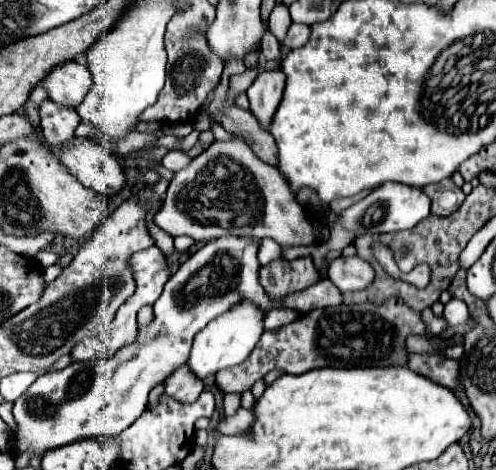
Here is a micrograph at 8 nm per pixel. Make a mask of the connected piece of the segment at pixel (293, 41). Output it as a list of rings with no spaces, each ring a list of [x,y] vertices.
[[[291,24],[283,44],[285,44],[285,48],[293,50],[293,48],[303,46],[307,42],[307,38],[309,38],[309,26],[307,24]]]

